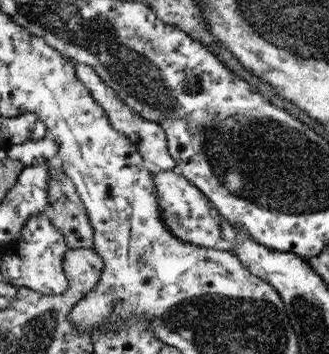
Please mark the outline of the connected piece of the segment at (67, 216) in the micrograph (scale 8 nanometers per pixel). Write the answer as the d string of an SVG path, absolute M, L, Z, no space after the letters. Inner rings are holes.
M68 196L57 200L57 205L49 207L49 217L57 229L63 233L69 249L93 250L96 247L96 231L92 227L88 210L79 201Z

